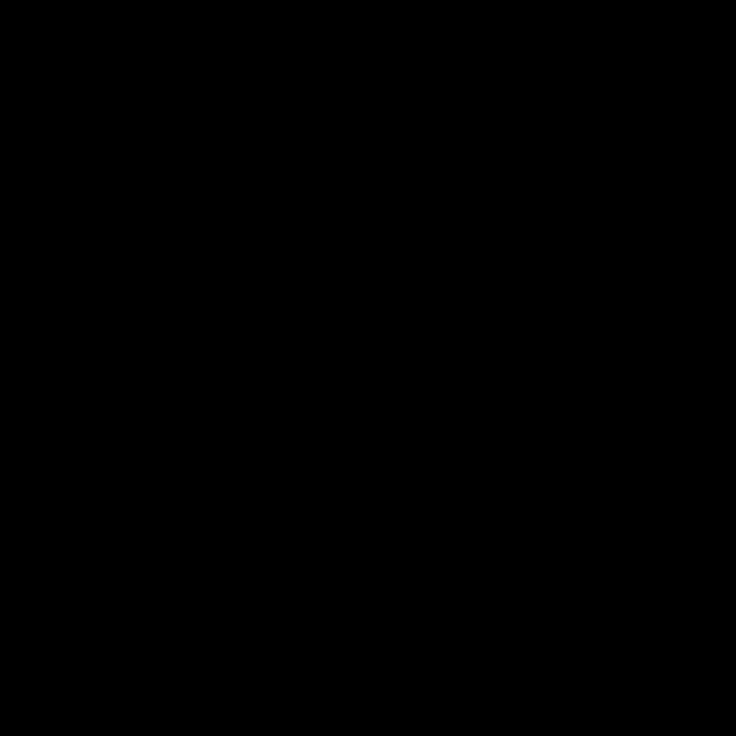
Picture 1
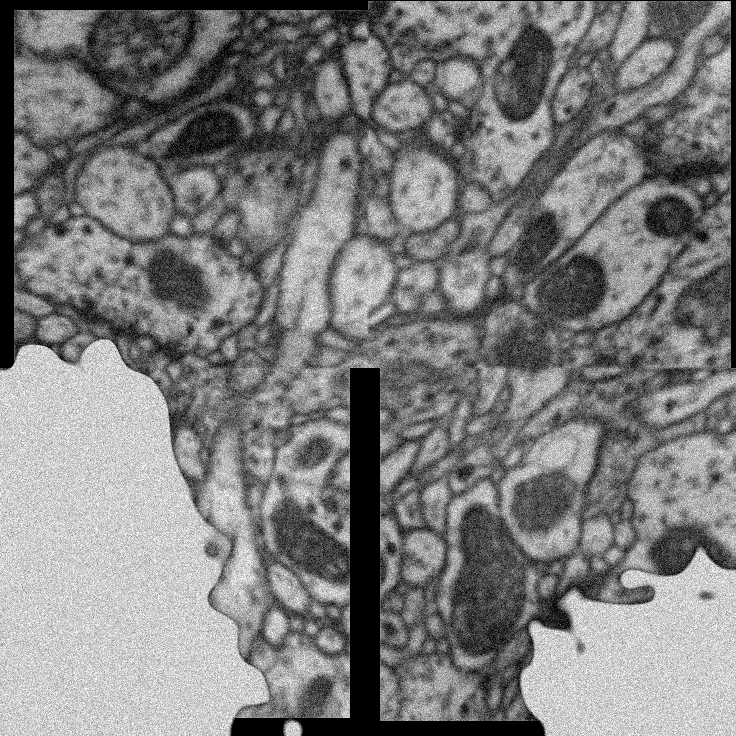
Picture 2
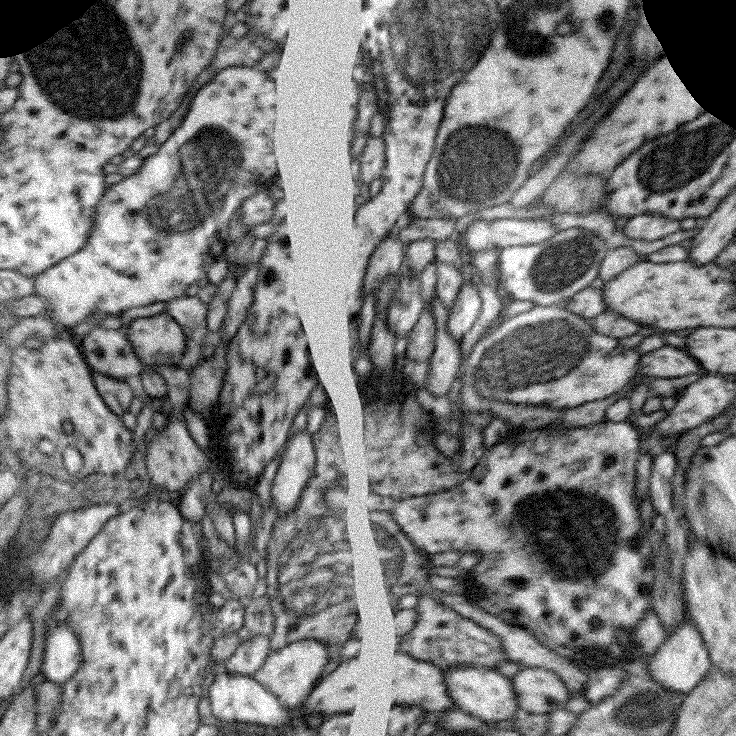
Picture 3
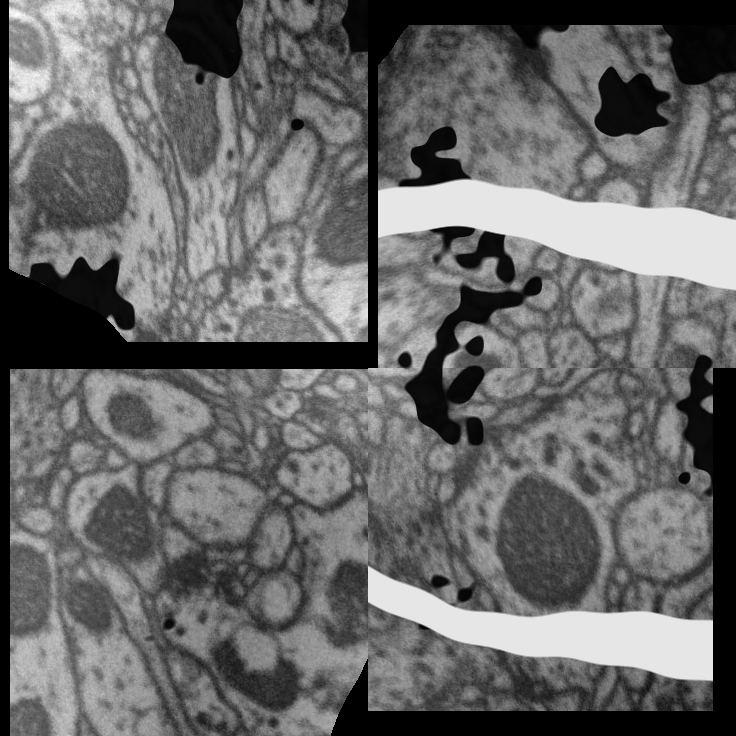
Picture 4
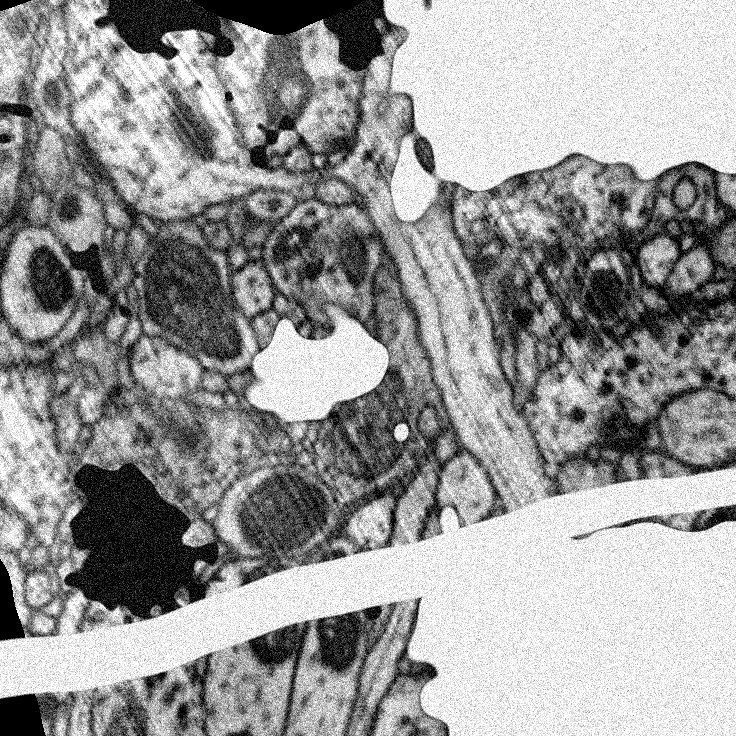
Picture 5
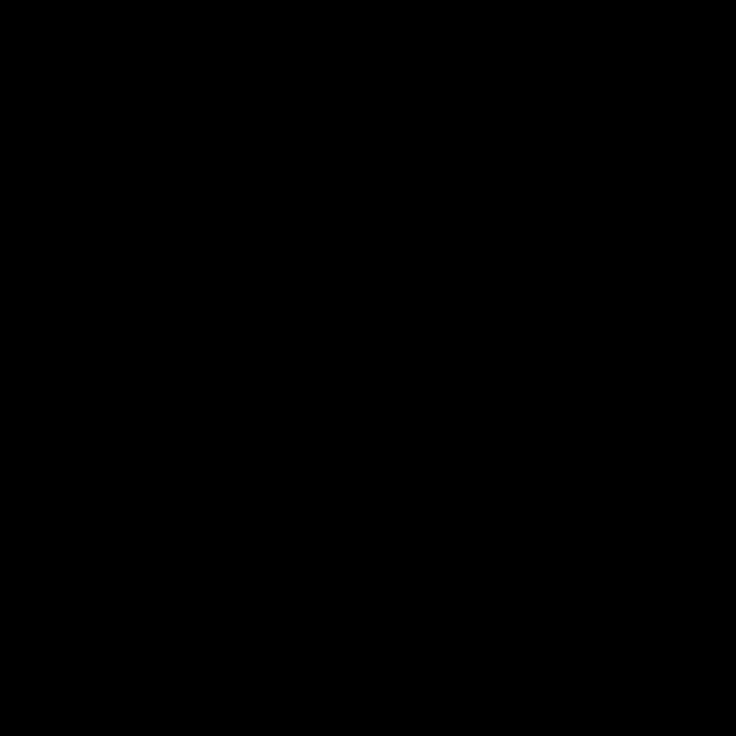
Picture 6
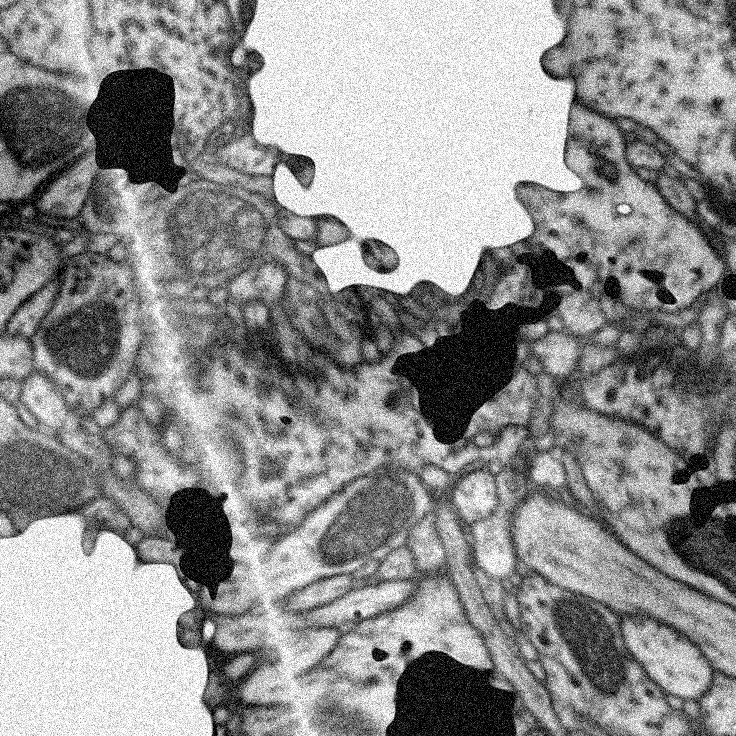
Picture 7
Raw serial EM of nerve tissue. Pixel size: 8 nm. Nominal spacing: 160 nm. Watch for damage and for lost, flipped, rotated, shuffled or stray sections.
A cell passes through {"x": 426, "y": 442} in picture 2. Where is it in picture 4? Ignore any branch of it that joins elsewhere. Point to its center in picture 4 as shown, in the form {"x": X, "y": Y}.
{"x": 290, "y": 52}

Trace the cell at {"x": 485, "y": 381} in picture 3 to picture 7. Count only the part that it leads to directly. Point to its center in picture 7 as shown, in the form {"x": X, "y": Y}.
{"x": 361, "y": 523}

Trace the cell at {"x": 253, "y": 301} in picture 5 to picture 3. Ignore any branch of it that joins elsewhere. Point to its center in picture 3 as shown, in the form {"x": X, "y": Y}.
{"x": 156, "y": 339}

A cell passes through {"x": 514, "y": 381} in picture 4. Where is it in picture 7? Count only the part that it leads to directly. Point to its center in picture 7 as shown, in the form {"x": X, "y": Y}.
{"x": 13, "y": 358}

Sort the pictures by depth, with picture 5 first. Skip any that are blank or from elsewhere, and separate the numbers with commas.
5, 2, 4, 3, 7

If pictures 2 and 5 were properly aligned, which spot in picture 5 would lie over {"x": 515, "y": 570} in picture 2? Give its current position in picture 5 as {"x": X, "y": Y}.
{"x": 170, "y": 311}

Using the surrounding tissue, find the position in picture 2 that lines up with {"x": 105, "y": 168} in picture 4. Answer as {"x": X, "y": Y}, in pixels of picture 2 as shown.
{"x": 672, "y": 550}

